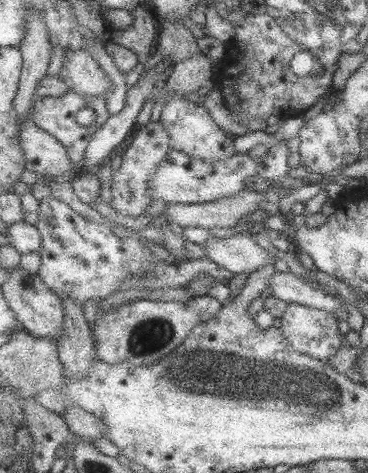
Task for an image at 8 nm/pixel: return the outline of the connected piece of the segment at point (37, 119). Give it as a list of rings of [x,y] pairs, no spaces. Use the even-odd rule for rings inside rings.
[[[69,91],[66,95],[62,96],[46,96],[42,99],[37,99],[33,106],[33,114],[31,115],[32,120],[40,128],[55,136],[66,147],[68,157],[74,163],[76,171],[84,163],[86,148],[91,143],[93,135],[98,132],[98,129],[102,128],[102,125],[106,124],[110,117],[111,114],[108,113],[108,108],[106,108],[106,98],[104,96],[82,96],[73,91]],[[82,108],[92,108],[95,111],[97,117],[91,125],[82,126],[76,123],[76,114]]]

